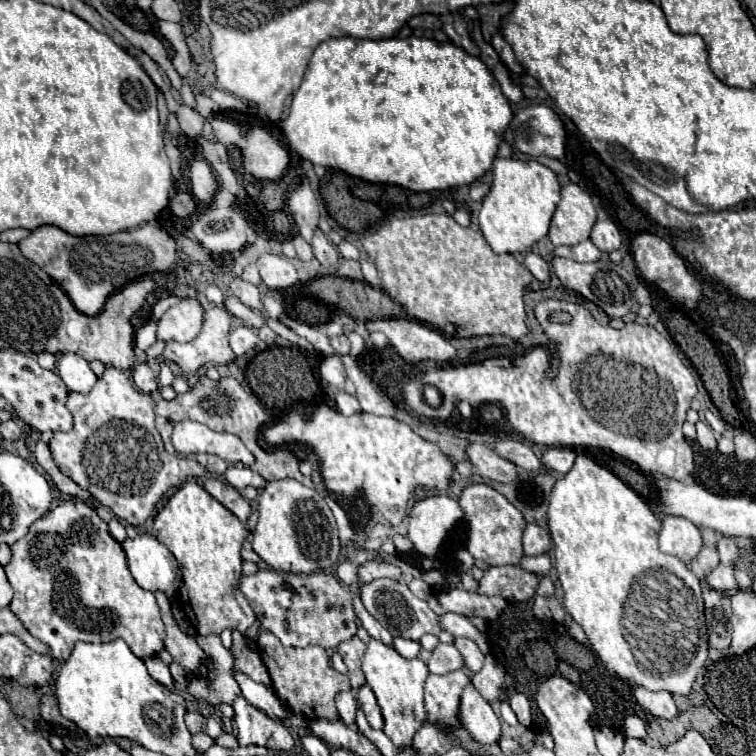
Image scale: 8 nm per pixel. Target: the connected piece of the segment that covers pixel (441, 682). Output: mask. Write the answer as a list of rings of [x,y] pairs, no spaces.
[[[452,671],[446,675],[428,675],[426,679],[426,719],[440,727],[444,733],[450,733],[462,725],[460,721],[460,695],[468,685],[468,675],[464,671]]]

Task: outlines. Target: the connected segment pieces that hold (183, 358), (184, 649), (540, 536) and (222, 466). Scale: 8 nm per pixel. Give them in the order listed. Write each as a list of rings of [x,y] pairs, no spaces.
[[[208,307],[200,335],[190,343],[170,341],[162,357],[174,361],[184,373],[196,373],[206,363],[228,365],[236,359],[228,345],[230,327],[232,315],[224,307]]]
[[[156,591],[154,595],[156,595],[158,607],[160,607],[160,611],[162,611],[162,621],[164,621],[164,625],[166,625],[166,633],[168,633],[168,637],[166,637],[166,641],[164,641],[164,643],[166,643],[166,651],[168,651],[168,653],[172,655],[172,659],[178,661],[186,671],[196,673],[198,667],[206,661],[204,651],[198,647],[198,643],[194,641],[194,637],[190,637],[188,633],[184,633],[184,631],[178,627],[174,615],[172,615],[172,609],[170,609],[170,601],[166,599],[166,595],[160,593],[160,591]]]
[[[530,523],[530,525],[526,525],[524,533],[526,533],[526,539],[524,539],[524,555],[530,557],[530,555],[542,555],[542,553],[548,553],[550,551],[552,539],[550,539],[548,529],[542,529],[536,523]]]
[[[190,455],[192,459],[198,459],[206,469],[208,473],[216,473],[216,475],[222,475],[228,467],[228,461],[222,461],[218,455]]]

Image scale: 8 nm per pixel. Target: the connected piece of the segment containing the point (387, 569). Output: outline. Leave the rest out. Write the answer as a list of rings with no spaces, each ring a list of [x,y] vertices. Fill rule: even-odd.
[[[368,559],[358,565],[358,577],[362,583],[370,583],[378,577],[390,577],[390,579],[400,579],[400,569],[384,559]]]

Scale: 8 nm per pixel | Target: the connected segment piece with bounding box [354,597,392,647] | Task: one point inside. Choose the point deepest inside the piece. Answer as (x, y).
(375, 630)

